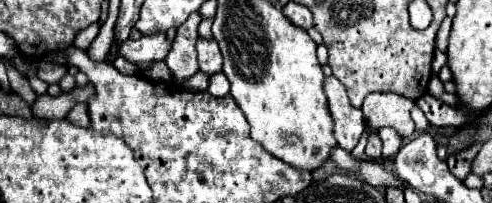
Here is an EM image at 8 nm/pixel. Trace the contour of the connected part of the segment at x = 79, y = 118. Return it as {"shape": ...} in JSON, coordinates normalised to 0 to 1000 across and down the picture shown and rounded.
{"shape":[[[157,512],[140,562],[136,591],[157,601],[157,621],[181,621],[181,581],[173,571],[173,512]]]}

